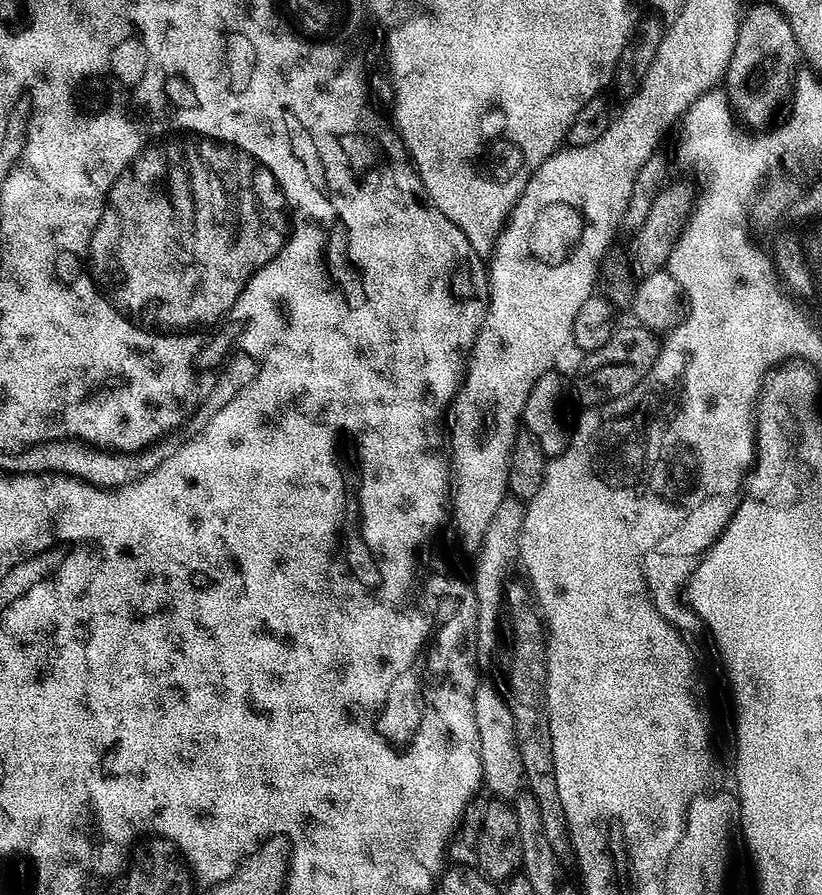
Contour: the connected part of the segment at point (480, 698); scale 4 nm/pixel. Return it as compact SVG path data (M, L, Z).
M477 683L476 697L474 698L474 722L478 722L478 742L482 754L483 787L492 791L496 798L512 798L525 785L522 758L518 754L518 742L514 738L514 714L510 714L510 706L505 693L500 692L492 684Z

